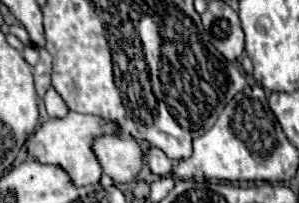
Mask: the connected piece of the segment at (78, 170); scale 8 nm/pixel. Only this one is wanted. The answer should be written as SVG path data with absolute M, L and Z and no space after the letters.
M69 112L61 120L51 118L49 122L41 124L39 134L35 132L35 136L29 142L27 150L35 160L39 160L43 164L61 164L69 172L73 184L87 186L87 184L99 182L101 174L103 174L99 158L97 158L97 154L93 150L95 140L99 140L103 136L117 136L119 132L121 130L119 130L117 120L105 120L101 116L85 116L85 114Z

